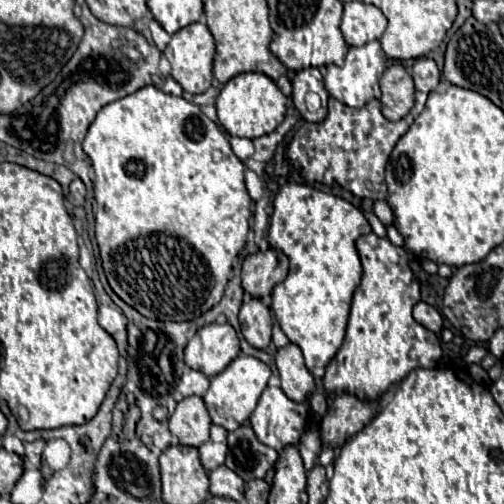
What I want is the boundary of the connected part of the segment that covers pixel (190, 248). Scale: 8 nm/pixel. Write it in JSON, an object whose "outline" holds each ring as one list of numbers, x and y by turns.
{"outline":[[147,85,139,91,135,91,133,95,127,95,119,101,105,105,97,113,97,117,91,123,87,137,83,141,83,151,89,155,93,169,95,169,95,185,93,185,95,201,97,201,95,239,99,245,105,277,107,277,111,289,117,293,117,297,121,297,127,305,131,305,135,311,139,311,147,319,161,319,161,321,191,321,191,319,201,317,211,307,215,307,221,301,225,285,231,277,233,259,245,247,245,239,249,233,249,215,251,215,251,209,249,209,251,199,247,195,245,179,243,179,245,165,235,157,227,137,217,129,217,125,211,119,207,119,199,111,197,105,185,101,183,97,173,97,153,85]]}

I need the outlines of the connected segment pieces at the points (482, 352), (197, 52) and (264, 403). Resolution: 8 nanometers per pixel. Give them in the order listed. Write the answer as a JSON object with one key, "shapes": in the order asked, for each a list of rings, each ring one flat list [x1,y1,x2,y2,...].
{"shapes":[[[473,346,463,357,464,362,467,365,479,364,482,358,487,354,488,350,480,346]],[[191,23,177,31,171,37,171,43,165,49,165,57,171,63,173,79,183,87,187,93,203,93,213,83,213,55,215,55,215,41,203,23]],[[267,387,249,417,257,439,281,451,287,443,299,443,307,427,307,403,291,401,281,387]]]}

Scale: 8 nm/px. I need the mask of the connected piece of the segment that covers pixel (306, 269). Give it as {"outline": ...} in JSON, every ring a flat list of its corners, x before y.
{"outline":[[287,183,275,195,265,237,271,249,289,257,289,275,273,289,271,311,289,341,303,351,307,369,325,367,343,343,353,291,363,273,355,241,369,231,355,205,305,183]]}

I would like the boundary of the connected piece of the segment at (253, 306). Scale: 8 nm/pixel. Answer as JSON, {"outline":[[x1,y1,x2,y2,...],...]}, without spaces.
{"outline":[[247,299,239,311,241,333,255,349,265,349,271,343,271,311,259,299]]}

